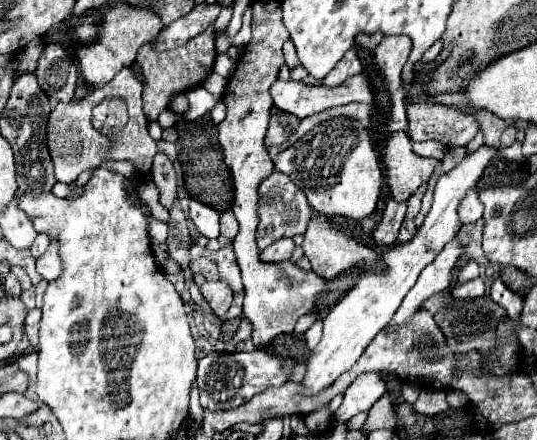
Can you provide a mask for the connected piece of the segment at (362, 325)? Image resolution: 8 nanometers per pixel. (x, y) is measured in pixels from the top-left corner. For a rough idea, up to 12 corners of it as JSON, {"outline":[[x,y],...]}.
{"outline":[[497,155],[439,175],[433,205],[323,317],[303,393],[327,389],[387,327],[461,229],[457,207]]}

